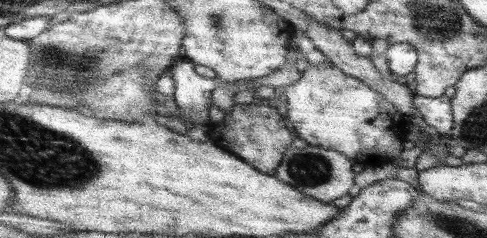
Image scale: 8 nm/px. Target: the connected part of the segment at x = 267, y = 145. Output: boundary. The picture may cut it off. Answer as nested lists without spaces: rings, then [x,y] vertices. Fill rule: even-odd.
[[[255,100],[253,104],[237,104],[231,114],[225,114],[225,118],[217,124],[207,124],[207,134],[213,144],[221,146],[223,150],[235,154],[243,162],[255,166],[257,170],[273,176],[277,168],[283,164],[283,158],[287,156],[287,150],[291,148],[297,134],[293,134],[287,124],[285,116],[277,110],[277,106]]]

